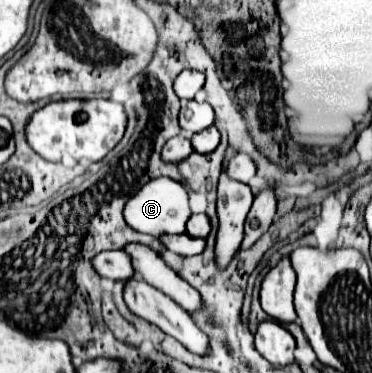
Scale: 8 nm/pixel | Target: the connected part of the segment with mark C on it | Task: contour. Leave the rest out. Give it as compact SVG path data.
M158 177L148 181L124 207L126 223L140 233L160 239L162 235L182 235L186 233L186 223L192 211L188 207L188 189L170 177Z

